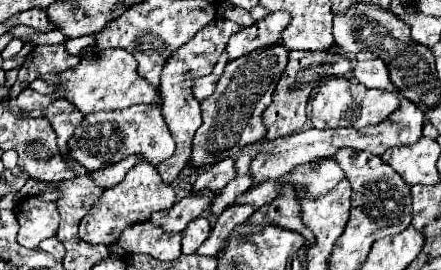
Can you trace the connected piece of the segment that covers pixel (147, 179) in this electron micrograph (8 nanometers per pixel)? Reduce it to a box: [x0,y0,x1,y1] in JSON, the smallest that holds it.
[80,162,176,244]

